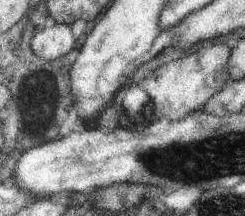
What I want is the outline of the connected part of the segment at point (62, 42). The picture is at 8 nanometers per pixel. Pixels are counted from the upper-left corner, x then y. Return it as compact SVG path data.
M54 24L51 27L39 29L29 39L29 48L43 60L57 60L68 53L74 45L74 37L69 24Z

